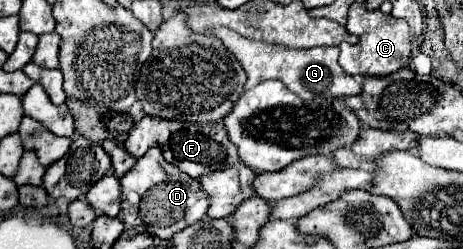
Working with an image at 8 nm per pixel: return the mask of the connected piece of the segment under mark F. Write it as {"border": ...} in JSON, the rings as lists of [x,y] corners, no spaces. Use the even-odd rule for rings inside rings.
{"border":[[[143,116],[139,122],[133,124],[129,138],[125,140],[125,150],[131,156],[141,158],[153,146],[161,146],[165,160],[175,164],[181,172],[189,174],[191,178],[201,178],[203,174],[211,174],[213,170],[223,170],[239,162],[239,154],[227,138],[227,130],[223,130],[223,120],[213,124],[207,122],[207,126],[203,126],[197,122]]]}

